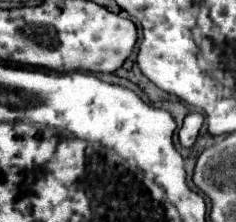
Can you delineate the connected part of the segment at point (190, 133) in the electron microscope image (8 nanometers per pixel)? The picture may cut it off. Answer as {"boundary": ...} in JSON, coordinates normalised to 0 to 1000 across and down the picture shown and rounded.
{"boundary":[[[797,509],[797,527],[780,536],[780,563],[754,599],[771,662],[814,662],[822,653],[831,617],[839,617],[839,590],[856,572],[856,545],[864,545],[864,527],[847,509]]]}

